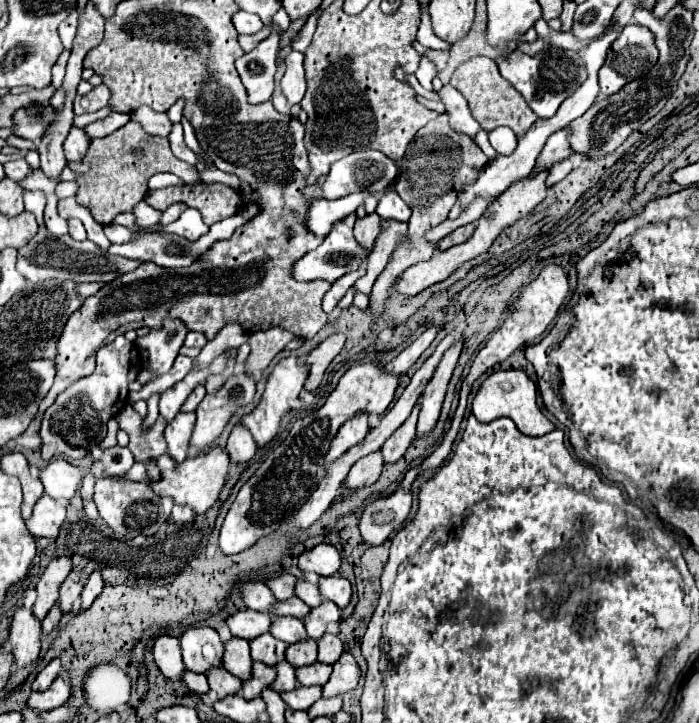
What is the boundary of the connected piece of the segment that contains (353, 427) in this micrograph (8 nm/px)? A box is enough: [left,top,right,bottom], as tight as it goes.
[326,414,368,464]

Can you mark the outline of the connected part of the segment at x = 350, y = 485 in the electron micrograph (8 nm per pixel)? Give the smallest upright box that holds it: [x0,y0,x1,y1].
[342,452,384,490]

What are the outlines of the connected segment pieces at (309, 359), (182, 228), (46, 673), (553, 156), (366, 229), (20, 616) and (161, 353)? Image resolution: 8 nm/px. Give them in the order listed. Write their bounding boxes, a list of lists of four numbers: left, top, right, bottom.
[[304,332,346,392],[132,208,208,240],[32,658,60,692],[536,130,572,166],[356,212,380,248],[8,608,40,668],[136,322,186,378]]

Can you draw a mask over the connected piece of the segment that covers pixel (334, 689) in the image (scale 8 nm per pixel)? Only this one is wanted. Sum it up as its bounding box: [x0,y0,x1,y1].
[322,652,360,698]

